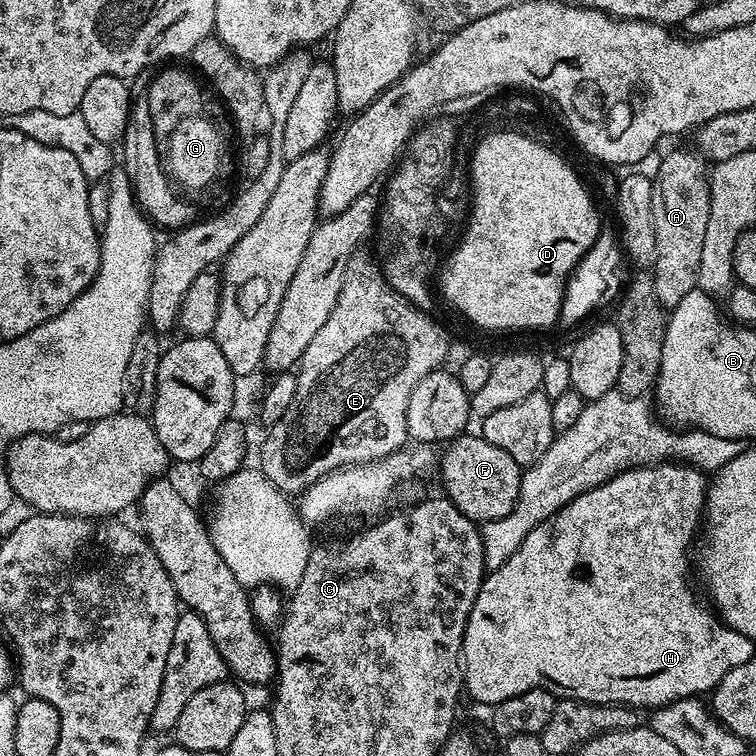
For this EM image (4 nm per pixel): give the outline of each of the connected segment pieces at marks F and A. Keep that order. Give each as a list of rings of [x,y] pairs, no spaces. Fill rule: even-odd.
[[[461,434],[447,445],[448,448],[438,460],[438,473],[444,483],[443,495],[451,504],[458,506],[466,518],[477,522],[506,518],[510,510],[514,510],[514,502],[518,498],[522,466],[506,454],[506,450],[498,450],[490,442],[486,442],[479,434]]]
[[[684,148],[666,153],[652,176],[656,261],[652,264],[650,275],[654,294],[666,310],[676,308],[690,290],[698,287],[706,222],[710,222],[709,179],[710,168],[704,157],[695,150],[687,152]]]

